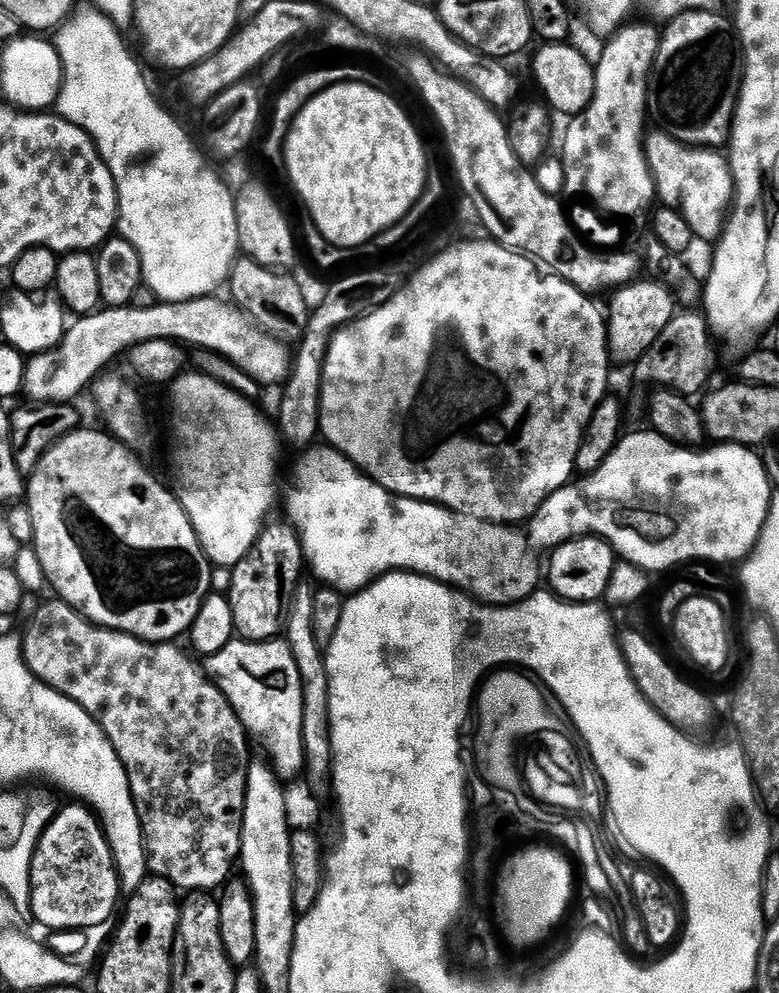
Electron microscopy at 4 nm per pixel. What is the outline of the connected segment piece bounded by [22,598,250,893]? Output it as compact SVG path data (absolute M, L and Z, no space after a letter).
M51 598L45 604L40 604L32 612L32 617L28 620L28 625L25 626L24 632L22 631L22 647L24 650L24 661L26 666L32 673L38 677L43 684L50 686L54 690L58 690L66 698L70 698L74 702L78 702L78 706L82 706L82 710L86 710L90 715L97 720L102 726L102 730L106 734L106 738L110 738L110 742L114 746L114 750L118 754L118 758L122 762L122 766L126 770L126 774L130 778L130 790L134 794L134 806L138 810L138 818L142 822L142 835L144 836L144 845L148 851L148 870L152 876L160 876L164 880L169 880L173 889L181 890L185 893L190 892L208 892L209 890L219 889L221 886L228 883L230 877L233 875L232 864L234 865L240 858L240 835L242 834L242 814L244 813L244 803L246 802L246 778L248 777L248 765L250 763L250 755L248 756L248 740L250 741L250 733L244 729L244 723L238 718L238 714L230 706L230 702L222 694L222 690L218 690L218 686L211 678L209 678L207 671L203 667L200 668L179 648L179 643L176 642L157 642L154 640L139 640L136 636L131 636L125 632L116 632L112 628L104 628L100 624L95 624L94 621L89 620L83 612L76 608L72 608L65 600L59 598Z

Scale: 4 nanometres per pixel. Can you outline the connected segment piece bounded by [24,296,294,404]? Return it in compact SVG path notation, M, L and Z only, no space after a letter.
M203 296L177 304L152 302L149 308L104 306L91 315L81 315L65 331L64 341L58 348L51 348L27 361L24 392L29 396L29 401L38 404L66 404L75 401L75 396L88 383L89 387L115 356L122 355L124 351L125 355L137 344L151 340L174 340L184 346L194 344L198 350L218 352L254 377L262 386L283 385L292 370L294 359L289 345L268 335L247 312L237 308L235 303L223 304L216 299L220 298Z

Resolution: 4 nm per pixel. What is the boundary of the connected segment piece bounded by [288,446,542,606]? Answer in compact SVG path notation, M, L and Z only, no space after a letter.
M309 447L296 464L296 489L288 496L288 512L291 523L300 534L307 567L316 571L321 583L339 588L344 594L355 594L385 572L403 570L441 580L465 592L473 600L497 606L516 604L541 587L541 565L540 568L536 565L536 556L528 549L519 527L470 518L441 504L431 504L429 500L393 496L380 483L351 464L337 448L316 447Z

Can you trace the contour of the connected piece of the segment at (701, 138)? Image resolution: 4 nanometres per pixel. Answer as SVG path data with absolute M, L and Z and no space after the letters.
M683 12L681 16L673 16L667 21L668 29L663 29L660 37L660 49L652 63L652 71L648 73L648 112L656 115L658 119L664 120L663 127L671 132L677 140L684 144L691 144L698 148L709 150L720 150L729 143L732 135L732 117L736 115L736 97L740 95L740 82L742 79L742 49L738 39L738 33L733 21L724 17L720 12Z

